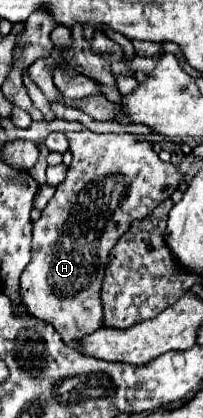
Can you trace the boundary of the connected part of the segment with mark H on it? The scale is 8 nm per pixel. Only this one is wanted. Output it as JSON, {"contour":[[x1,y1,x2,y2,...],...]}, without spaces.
{"contour":[[60,118,48,122,48,130,60,130,68,136,74,160,68,166,68,178,56,186,40,220,34,222,32,260,20,274,20,298,32,316,52,324,64,344,78,350,84,336,104,326,100,290,114,244,134,220,148,218,158,204,170,198,184,182,184,174,178,170,178,164,162,162,152,150,152,144,134,134,94,134,80,122,66,122]]}

